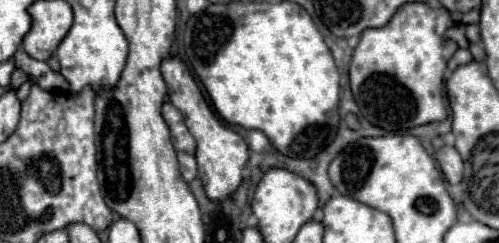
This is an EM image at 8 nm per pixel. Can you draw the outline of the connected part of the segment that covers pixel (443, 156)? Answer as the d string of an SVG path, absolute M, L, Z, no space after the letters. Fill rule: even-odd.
M444 145L444 147L436 153L436 159L438 159L440 169L442 169L442 173L446 175L448 183L456 185L456 183L462 181L462 175L464 175L464 161L460 159L460 153L456 151L456 147Z

